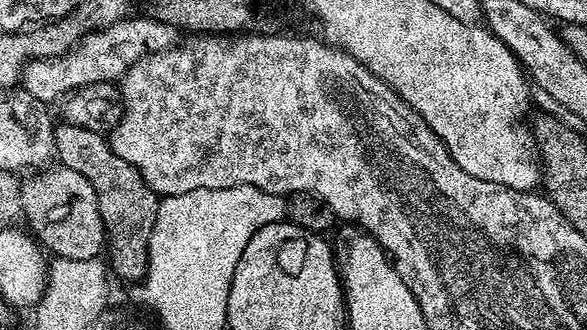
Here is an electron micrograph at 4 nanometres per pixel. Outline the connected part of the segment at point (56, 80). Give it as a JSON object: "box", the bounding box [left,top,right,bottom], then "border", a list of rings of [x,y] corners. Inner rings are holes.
{"box":[22,16,178,104],"border":[[[129,16],[104,30],[87,34],[61,58],[36,58],[28,63],[22,75],[22,88],[30,92],[32,98],[42,100],[45,104],[56,101],[59,103],[65,96],[83,86],[93,86],[99,82],[115,83],[123,79],[128,67],[134,65],[138,59],[169,49],[177,41],[176,37],[178,31],[175,26],[147,16]]]}

